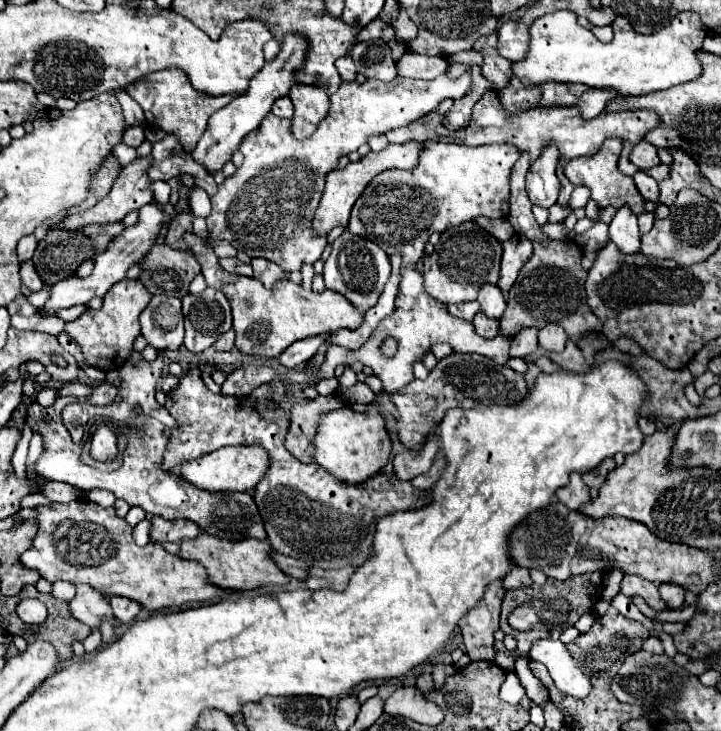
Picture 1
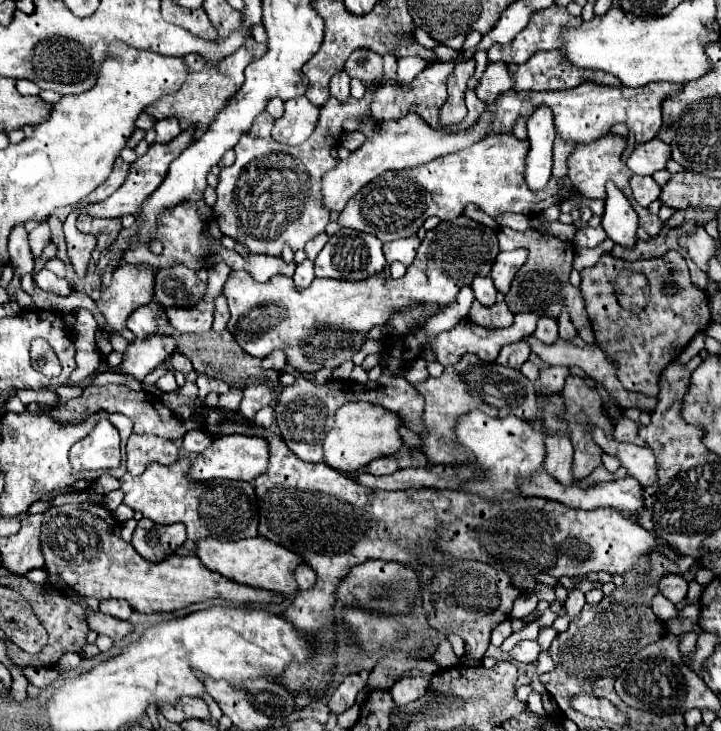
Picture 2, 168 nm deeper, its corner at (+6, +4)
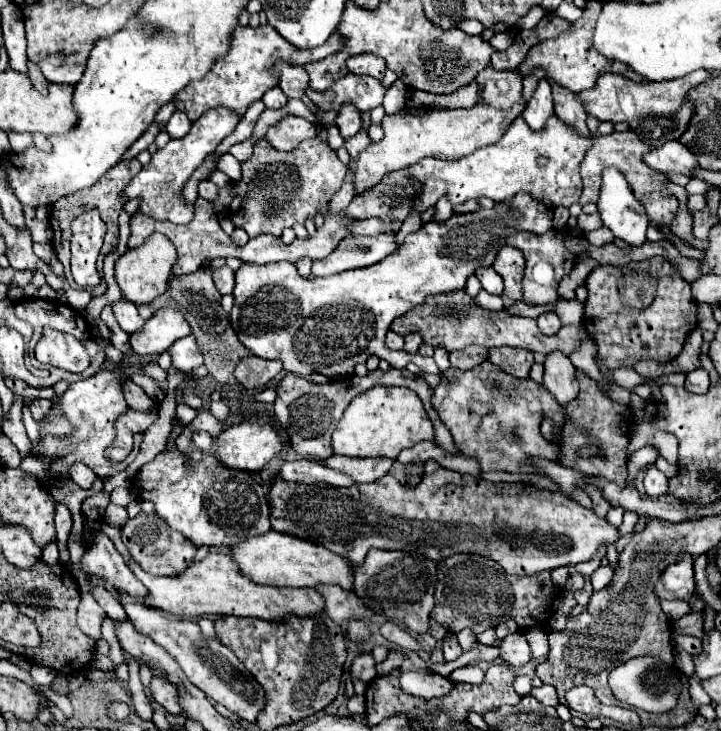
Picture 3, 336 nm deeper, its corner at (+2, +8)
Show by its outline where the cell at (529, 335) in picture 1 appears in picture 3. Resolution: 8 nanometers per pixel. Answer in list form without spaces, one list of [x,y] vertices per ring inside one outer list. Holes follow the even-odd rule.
[[[492,347],[490,357],[494,365],[502,367],[506,373],[514,377],[528,377],[528,371],[534,363],[534,355],[528,349],[516,349],[516,347]]]

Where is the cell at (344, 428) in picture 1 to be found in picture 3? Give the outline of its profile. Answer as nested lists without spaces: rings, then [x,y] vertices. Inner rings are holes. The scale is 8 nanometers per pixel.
[[[372,387],[368,393],[356,397],[344,411],[332,433],[332,447],[336,455],[344,457],[396,459],[402,449],[408,449],[424,439],[434,439],[434,427],[418,395],[406,387]]]

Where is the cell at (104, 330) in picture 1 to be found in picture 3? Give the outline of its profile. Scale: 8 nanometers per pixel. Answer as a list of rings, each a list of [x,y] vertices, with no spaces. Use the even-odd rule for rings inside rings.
[[[154,233],[144,245],[136,249],[128,249],[118,261],[116,261],[116,281],[122,291],[122,299],[144,305],[152,303],[158,295],[162,295],[168,287],[168,277],[172,271],[172,265],[176,263],[176,249],[168,237]]]

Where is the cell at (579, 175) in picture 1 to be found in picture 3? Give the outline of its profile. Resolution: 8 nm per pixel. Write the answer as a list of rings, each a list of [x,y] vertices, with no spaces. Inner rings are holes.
[[[624,131],[624,133],[612,133],[612,135],[604,135],[604,137],[592,137],[592,147],[586,151],[586,157],[580,165],[580,173],[582,173],[582,183],[584,183],[584,191],[582,191],[582,197],[580,197],[580,205],[586,205],[586,203],[596,203],[598,201],[598,191],[600,191],[600,183],[602,183],[602,171],[606,167],[616,167],[622,171],[622,175],[626,177],[628,185],[632,187],[634,191],[634,197],[646,207],[648,211],[648,219],[652,223],[656,223],[660,229],[668,231],[668,227],[672,225],[676,213],[678,213],[678,199],[668,193],[664,189],[664,181],[666,181],[666,175],[664,173],[658,173],[658,171],[652,171],[644,161],[642,161],[642,155],[650,151],[648,145],[644,145],[640,141],[640,137],[634,133],[634,131]]]

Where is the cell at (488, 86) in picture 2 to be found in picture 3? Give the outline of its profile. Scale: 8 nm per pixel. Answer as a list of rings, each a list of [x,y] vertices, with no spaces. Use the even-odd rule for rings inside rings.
[[[490,65],[478,73],[480,101],[472,109],[452,109],[448,117],[446,109],[410,109],[404,107],[394,115],[382,119],[384,137],[370,143],[356,159],[350,159],[350,171],[354,175],[354,191],[364,193],[372,189],[380,179],[396,169],[418,163],[424,157],[436,159],[460,159],[474,153],[476,149],[498,141],[508,125],[524,111],[522,99],[522,77],[516,71],[494,71]]]

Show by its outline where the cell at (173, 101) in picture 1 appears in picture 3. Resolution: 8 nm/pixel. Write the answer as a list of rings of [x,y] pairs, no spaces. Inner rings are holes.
[[[236,25],[230,37],[230,51],[220,57],[220,61],[206,73],[202,81],[192,81],[186,85],[174,99],[172,103],[176,105],[178,111],[184,111],[190,121],[196,121],[206,109],[222,105],[230,111],[236,111],[238,115],[244,115],[248,105],[262,99],[262,95],[276,85],[276,77],[268,73],[268,67],[276,63],[278,59],[284,59],[294,65],[306,65],[308,61],[320,61],[332,53],[336,53],[342,47],[342,37],[338,33],[332,33],[332,37],[322,45],[314,49],[296,49],[290,45],[284,37],[280,37],[270,25],[260,25],[260,27],[242,27]]]

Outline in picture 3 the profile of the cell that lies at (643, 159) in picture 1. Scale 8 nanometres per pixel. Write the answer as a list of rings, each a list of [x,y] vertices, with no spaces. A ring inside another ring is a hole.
[[[668,141],[662,147],[648,151],[644,155],[644,163],[660,173],[676,171],[684,175],[692,175],[690,171],[698,167],[696,157],[684,145],[680,145],[680,141]]]

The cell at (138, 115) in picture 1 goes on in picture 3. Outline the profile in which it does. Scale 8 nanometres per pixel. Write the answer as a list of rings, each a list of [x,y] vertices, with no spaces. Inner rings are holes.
[[[168,103],[168,105],[164,105],[158,113],[156,113],[156,117],[154,117],[154,123],[160,127],[160,131],[166,127],[166,121],[172,117],[172,113],[176,111],[176,107],[174,107],[174,103]]]

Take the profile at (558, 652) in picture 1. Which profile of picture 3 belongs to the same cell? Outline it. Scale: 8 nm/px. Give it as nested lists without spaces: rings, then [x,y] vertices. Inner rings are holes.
[[[518,631],[518,633],[504,637],[504,641],[500,643],[500,657],[514,667],[526,665],[530,661],[530,645],[524,633]]]

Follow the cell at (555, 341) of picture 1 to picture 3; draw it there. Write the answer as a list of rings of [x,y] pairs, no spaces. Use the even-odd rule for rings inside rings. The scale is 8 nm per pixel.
[[[542,313],[542,315],[538,317],[538,327],[540,327],[542,333],[554,335],[554,333],[562,327],[562,323],[560,323],[560,319],[558,319],[556,313]]]

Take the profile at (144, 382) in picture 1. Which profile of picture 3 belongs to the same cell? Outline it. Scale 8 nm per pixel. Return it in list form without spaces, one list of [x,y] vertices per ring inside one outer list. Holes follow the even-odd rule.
[[[160,309],[152,319],[146,321],[140,333],[130,337],[132,351],[136,355],[154,355],[158,351],[166,351],[176,339],[190,335],[190,325],[184,315],[176,309]]]

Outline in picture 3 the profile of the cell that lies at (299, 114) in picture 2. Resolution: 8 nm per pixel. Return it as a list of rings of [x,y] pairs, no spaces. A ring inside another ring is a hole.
[[[284,115],[276,125],[272,125],[266,133],[266,139],[278,151],[292,151],[300,141],[316,137],[316,125],[298,117],[298,115]]]

